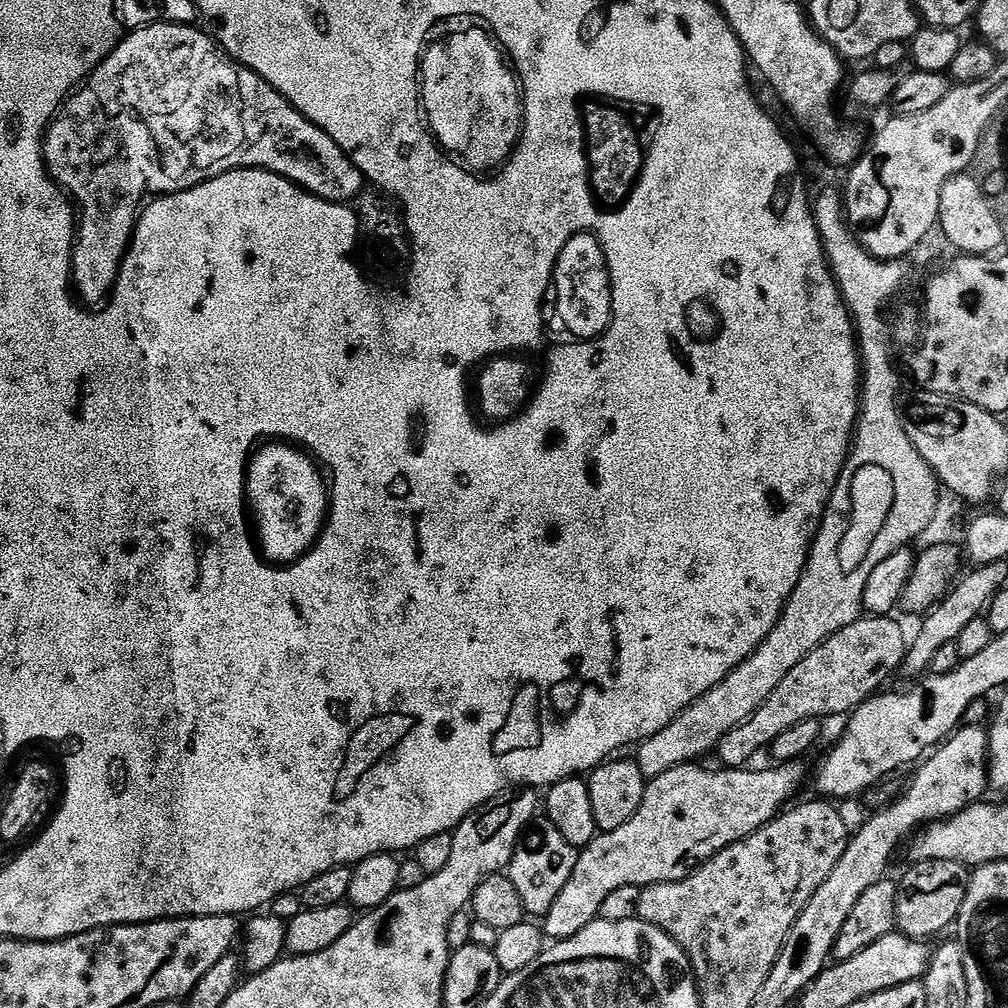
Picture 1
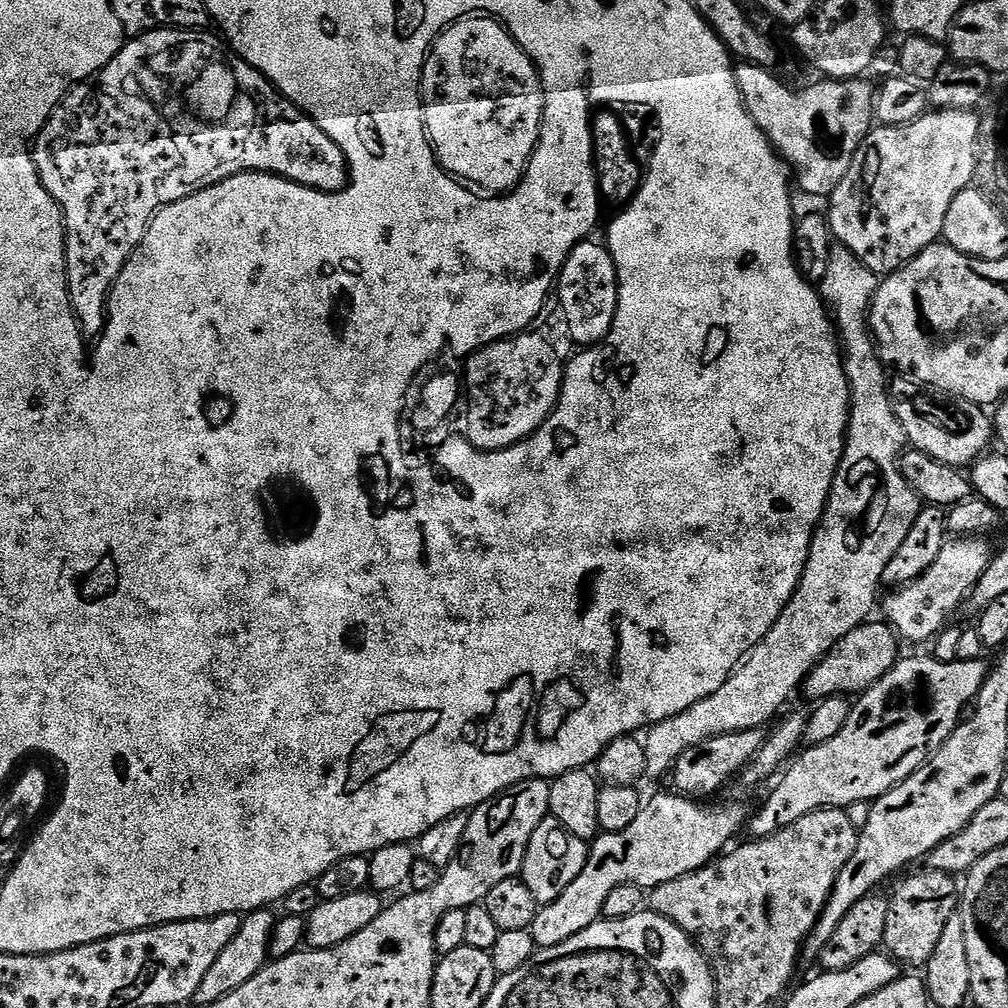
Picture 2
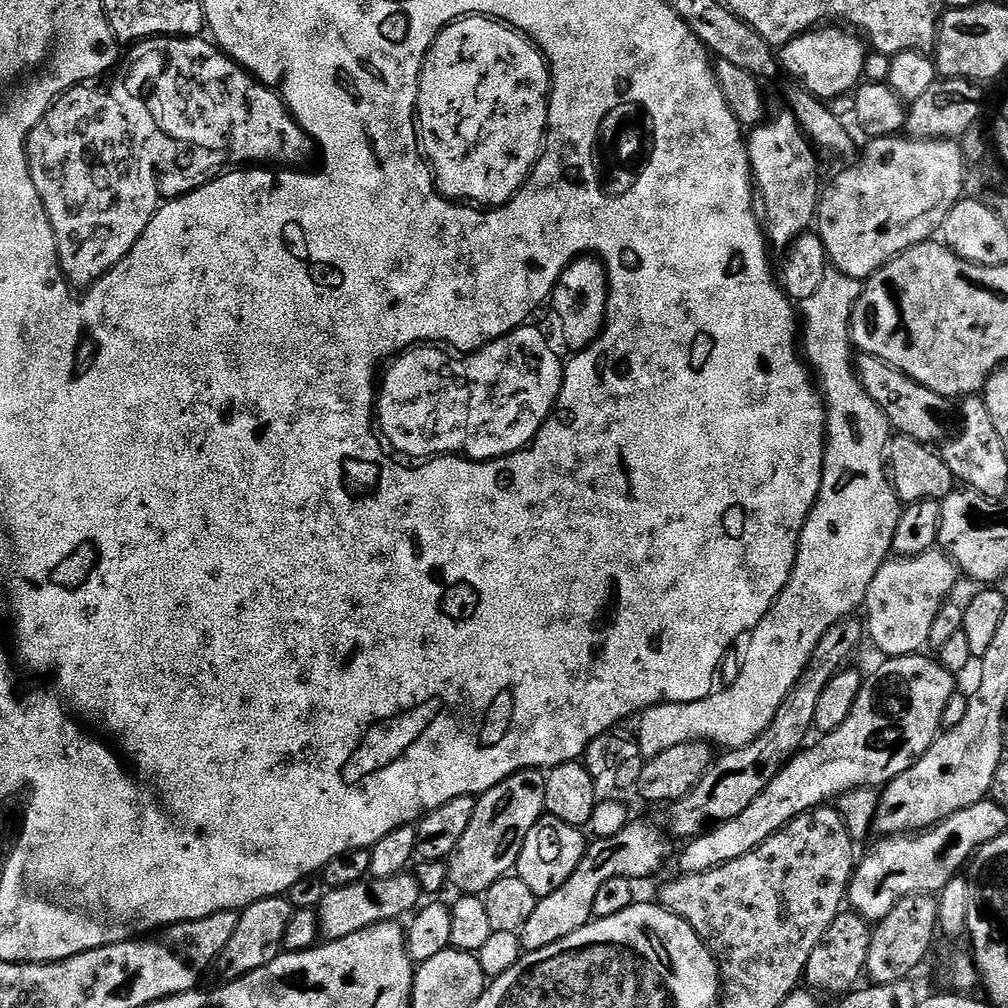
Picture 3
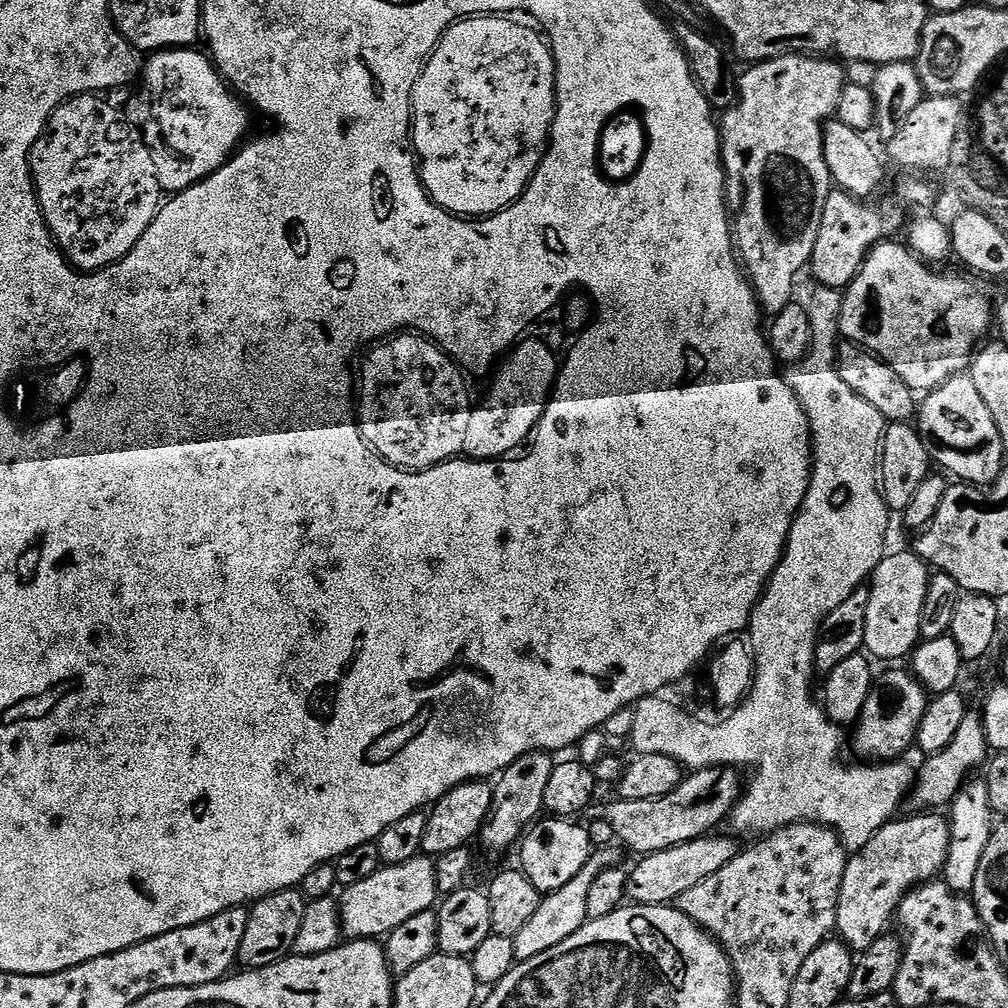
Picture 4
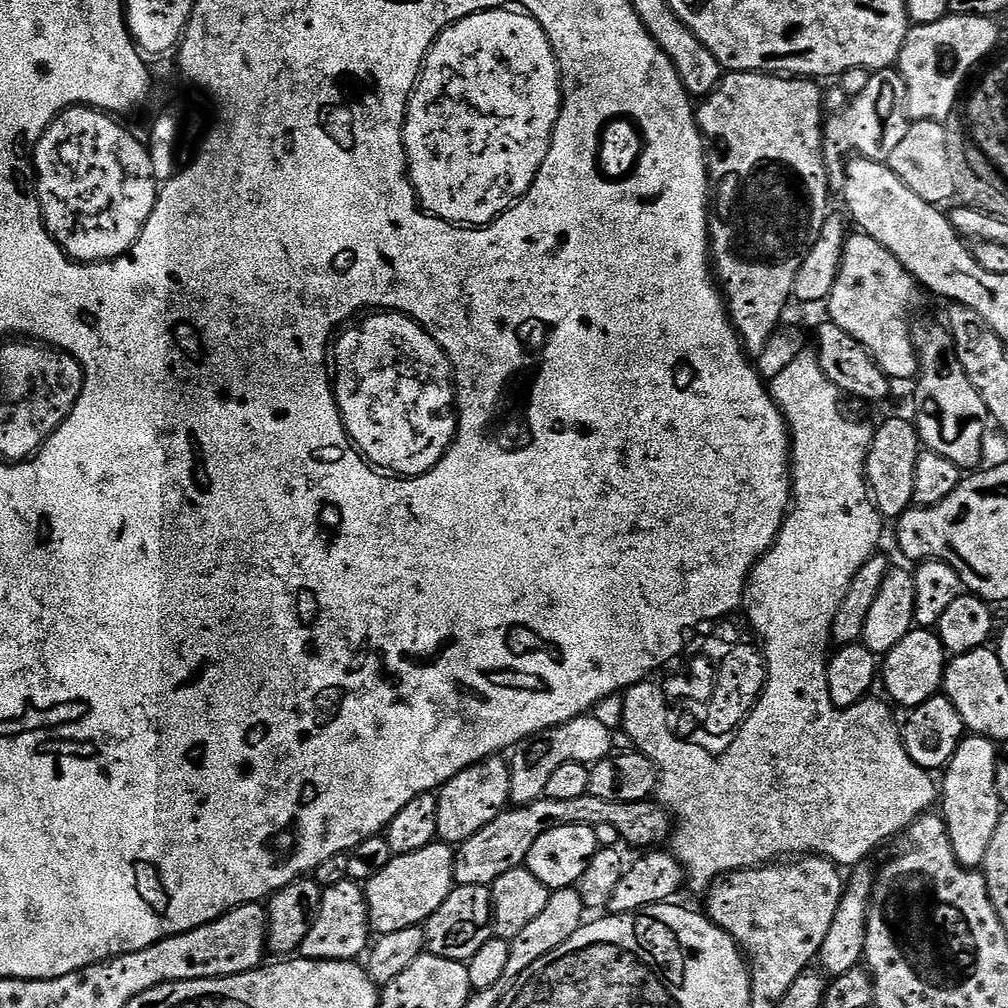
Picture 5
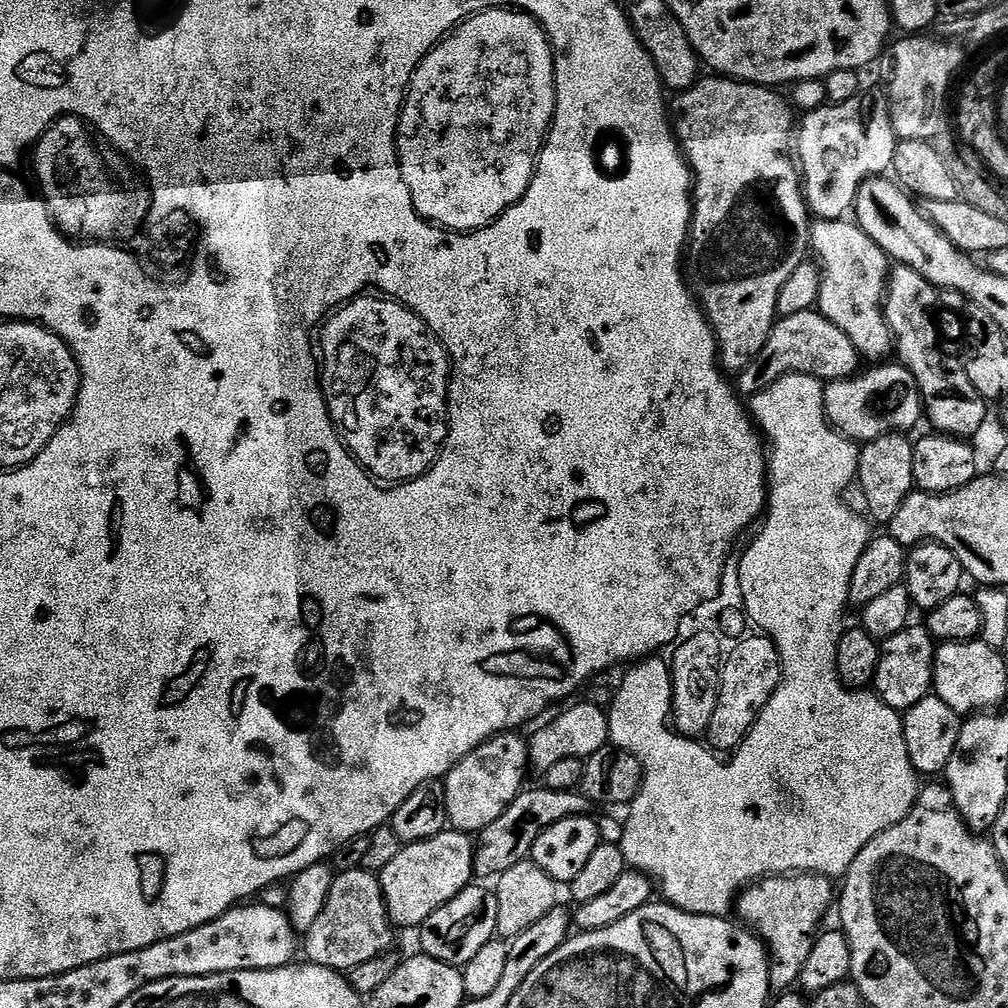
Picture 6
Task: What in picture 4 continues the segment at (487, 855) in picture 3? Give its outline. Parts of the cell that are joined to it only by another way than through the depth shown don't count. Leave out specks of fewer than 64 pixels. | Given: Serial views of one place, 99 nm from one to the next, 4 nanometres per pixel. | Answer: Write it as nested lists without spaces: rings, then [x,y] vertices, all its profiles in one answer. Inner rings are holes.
[[[528,752],[499,773],[492,793],[492,813],[488,816],[484,827],[480,829],[479,835],[479,839],[484,840],[485,846],[490,851],[504,852],[512,843],[515,845],[525,829],[545,811],[546,782],[550,782],[553,767],[554,760],[549,753]]]

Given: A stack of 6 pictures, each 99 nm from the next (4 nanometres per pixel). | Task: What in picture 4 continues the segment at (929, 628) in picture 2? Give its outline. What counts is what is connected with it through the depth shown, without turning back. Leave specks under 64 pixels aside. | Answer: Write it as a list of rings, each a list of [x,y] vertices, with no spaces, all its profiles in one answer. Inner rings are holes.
[[[908,550],[908,552],[896,552],[893,554],[885,555],[884,559],[881,560],[878,567],[873,570],[870,577],[870,587],[868,593],[870,594],[870,606],[866,606],[866,638],[864,639],[864,647],[869,657],[875,658],[877,661],[880,660],[896,660],[892,662],[900,662],[900,659],[911,657],[912,653],[916,651],[917,644],[921,643],[920,639],[920,623],[922,622],[922,605],[926,603],[926,590],[928,589],[928,582],[930,579],[930,568],[929,565],[925,564],[919,556],[916,555],[915,551]]]

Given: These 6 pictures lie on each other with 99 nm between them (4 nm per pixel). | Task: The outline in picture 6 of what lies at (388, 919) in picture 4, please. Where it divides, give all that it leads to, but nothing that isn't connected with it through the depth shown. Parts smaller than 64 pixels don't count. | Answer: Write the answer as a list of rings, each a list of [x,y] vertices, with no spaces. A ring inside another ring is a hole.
[[[455,830],[442,831],[434,838],[417,844],[403,845],[398,858],[394,858],[394,862],[390,862],[386,870],[378,873],[389,921],[397,929],[419,929],[420,925],[426,922],[426,918],[434,914],[434,910],[446,906],[450,898],[454,898],[463,888],[473,883],[473,851],[473,837],[467,832]]]

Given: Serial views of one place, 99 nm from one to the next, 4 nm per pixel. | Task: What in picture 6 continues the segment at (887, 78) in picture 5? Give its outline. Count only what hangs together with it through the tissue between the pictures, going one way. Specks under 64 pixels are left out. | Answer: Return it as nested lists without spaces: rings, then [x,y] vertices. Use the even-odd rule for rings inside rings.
[[[855,99],[845,104],[825,104],[816,111],[807,113],[801,120],[802,126],[797,129],[794,148],[796,164],[800,173],[804,200],[808,204],[809,213],[817,219],[836,220],[843,219],[855,205],[857,190],[867,179],[873,179],[885,175],[892,166],[896,153],[897,139],[891,131],[891,117],[883,111],[875,116],[860,116],[860,110],[856,107]]]

